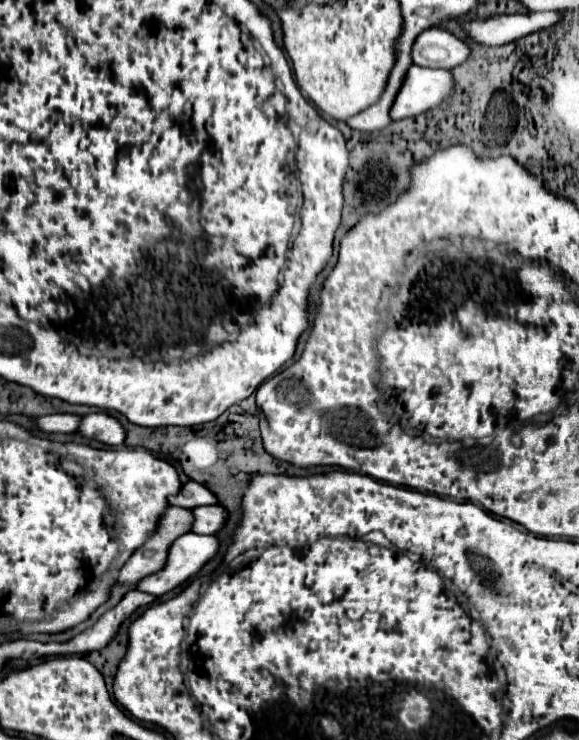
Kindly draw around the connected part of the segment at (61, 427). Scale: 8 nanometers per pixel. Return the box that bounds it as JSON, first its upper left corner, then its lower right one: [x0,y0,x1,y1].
[34,414,82,434]

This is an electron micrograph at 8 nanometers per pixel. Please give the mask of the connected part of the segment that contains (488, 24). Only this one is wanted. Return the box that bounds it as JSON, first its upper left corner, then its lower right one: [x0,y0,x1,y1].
[462,12,560,46]

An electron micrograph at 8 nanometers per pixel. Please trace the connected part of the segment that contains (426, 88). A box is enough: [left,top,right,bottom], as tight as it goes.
[390,64,452,120]

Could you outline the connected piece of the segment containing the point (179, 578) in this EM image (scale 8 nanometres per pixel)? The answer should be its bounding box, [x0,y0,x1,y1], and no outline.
[136,534,218,596]

